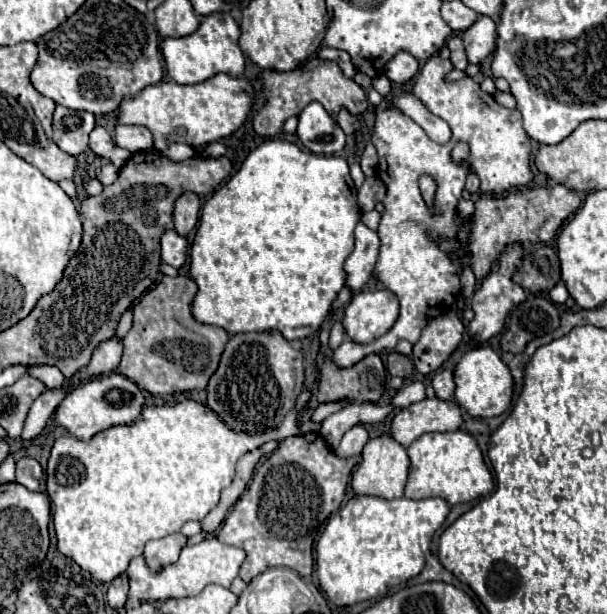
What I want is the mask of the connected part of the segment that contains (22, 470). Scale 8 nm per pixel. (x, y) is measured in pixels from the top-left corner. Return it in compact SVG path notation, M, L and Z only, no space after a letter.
M23 457L17 461L17 481L29 491L39 491L43 479L43 469L33 457Z

